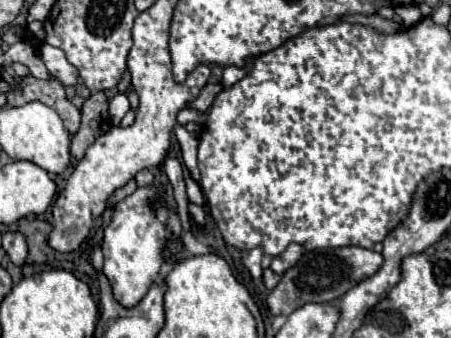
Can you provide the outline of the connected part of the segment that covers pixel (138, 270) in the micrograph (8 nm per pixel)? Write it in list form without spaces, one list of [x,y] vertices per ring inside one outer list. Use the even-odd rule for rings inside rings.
[[[138,188],[134,194],[116,204],[112,222],[104,230],[104,274],[110,280],[116,302],[124,308],[134,308],[144,298],[150,284],[158,280],[162,266],[160,250],[170,234],[180,234],[182,230],[176,214],[170,214],[166,208],[154,204],[156,194],[156,188]]]

